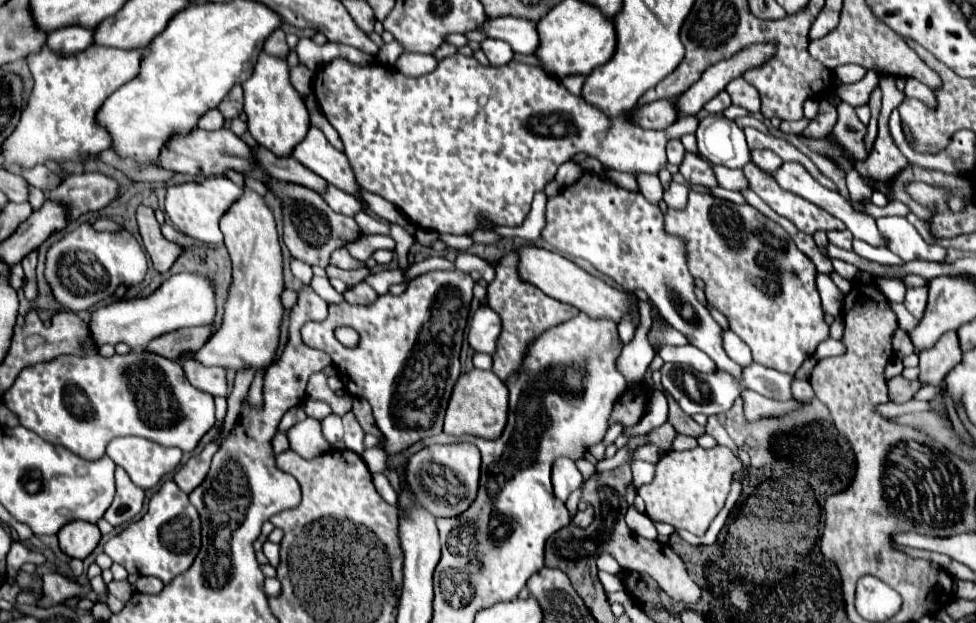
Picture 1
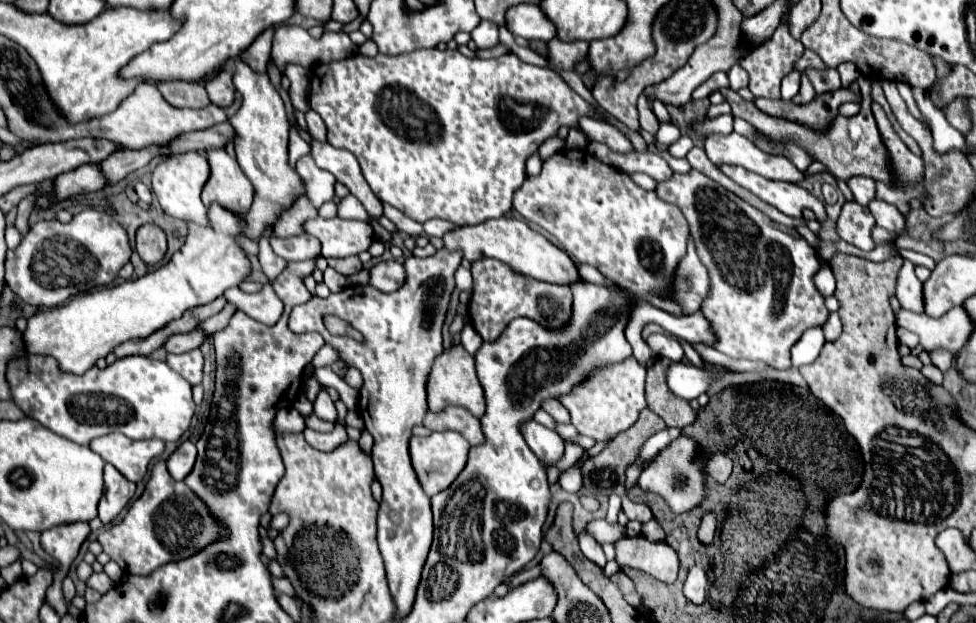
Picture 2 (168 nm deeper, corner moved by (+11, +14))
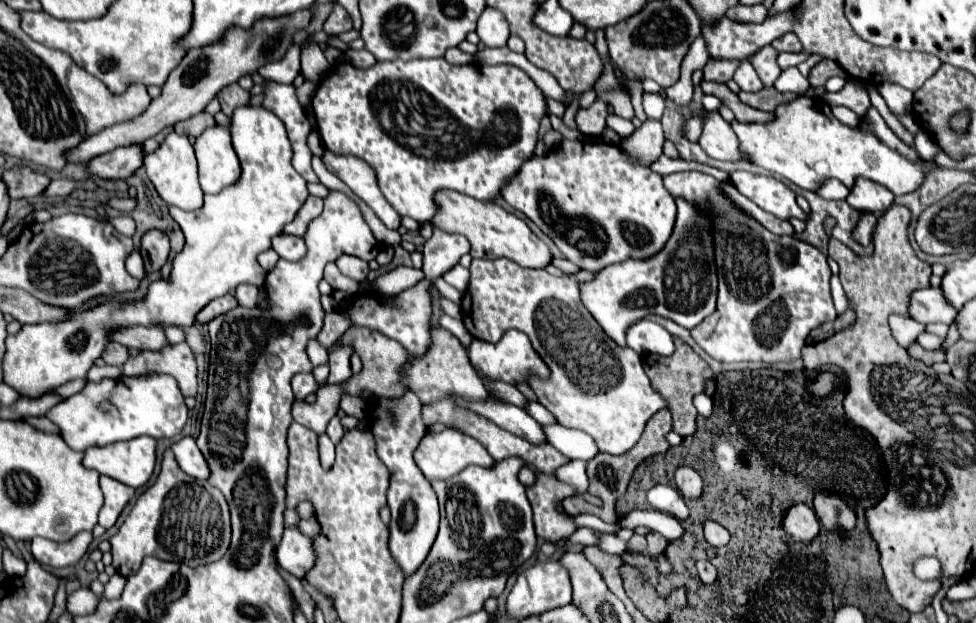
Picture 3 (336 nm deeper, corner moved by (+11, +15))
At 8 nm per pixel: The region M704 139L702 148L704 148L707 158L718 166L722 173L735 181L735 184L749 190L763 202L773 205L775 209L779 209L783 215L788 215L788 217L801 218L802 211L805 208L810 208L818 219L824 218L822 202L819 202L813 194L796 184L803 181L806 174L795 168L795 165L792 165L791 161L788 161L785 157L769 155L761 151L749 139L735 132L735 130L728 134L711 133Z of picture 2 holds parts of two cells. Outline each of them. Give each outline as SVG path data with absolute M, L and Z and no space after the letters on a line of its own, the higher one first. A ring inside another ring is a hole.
M732 131L728 134L711 133L704 138L702 148L716 166L735 165L772 180L799 183L806 174L795 168L785 157L761 151L749 139Z
M724 164L718 166L718 168L731 180L735 181L735 184L749 190L763 202L773 205L783 215L788 215L791 218L801 218L802 211L805 208L810 208L818 219L823 219L825 216L822 202L819 202L818 198L796 183L767 179L741 166Z

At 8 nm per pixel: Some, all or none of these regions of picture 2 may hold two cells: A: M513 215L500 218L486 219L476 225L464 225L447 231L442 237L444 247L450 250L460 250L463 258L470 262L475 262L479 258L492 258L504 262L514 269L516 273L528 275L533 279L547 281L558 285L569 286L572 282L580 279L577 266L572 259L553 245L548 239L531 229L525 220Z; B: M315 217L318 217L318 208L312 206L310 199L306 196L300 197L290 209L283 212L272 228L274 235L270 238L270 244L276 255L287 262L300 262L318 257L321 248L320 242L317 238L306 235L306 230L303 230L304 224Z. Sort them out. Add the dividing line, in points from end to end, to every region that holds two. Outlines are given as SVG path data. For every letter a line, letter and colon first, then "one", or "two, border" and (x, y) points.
A: one
B: two, border (305, 234), (283, 237), (274, 235)

